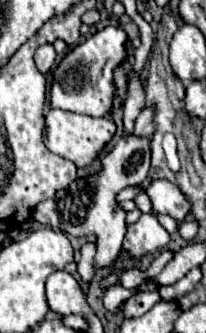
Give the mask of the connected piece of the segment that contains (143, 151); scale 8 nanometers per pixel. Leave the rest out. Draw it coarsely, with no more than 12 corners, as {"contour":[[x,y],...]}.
{"contour":[[125,135],[103,171],[69,185],[61,205],[33,219],[75,237],[95,235],[95,269],[127,233],[115,195],[147,177],[151,139]]}

